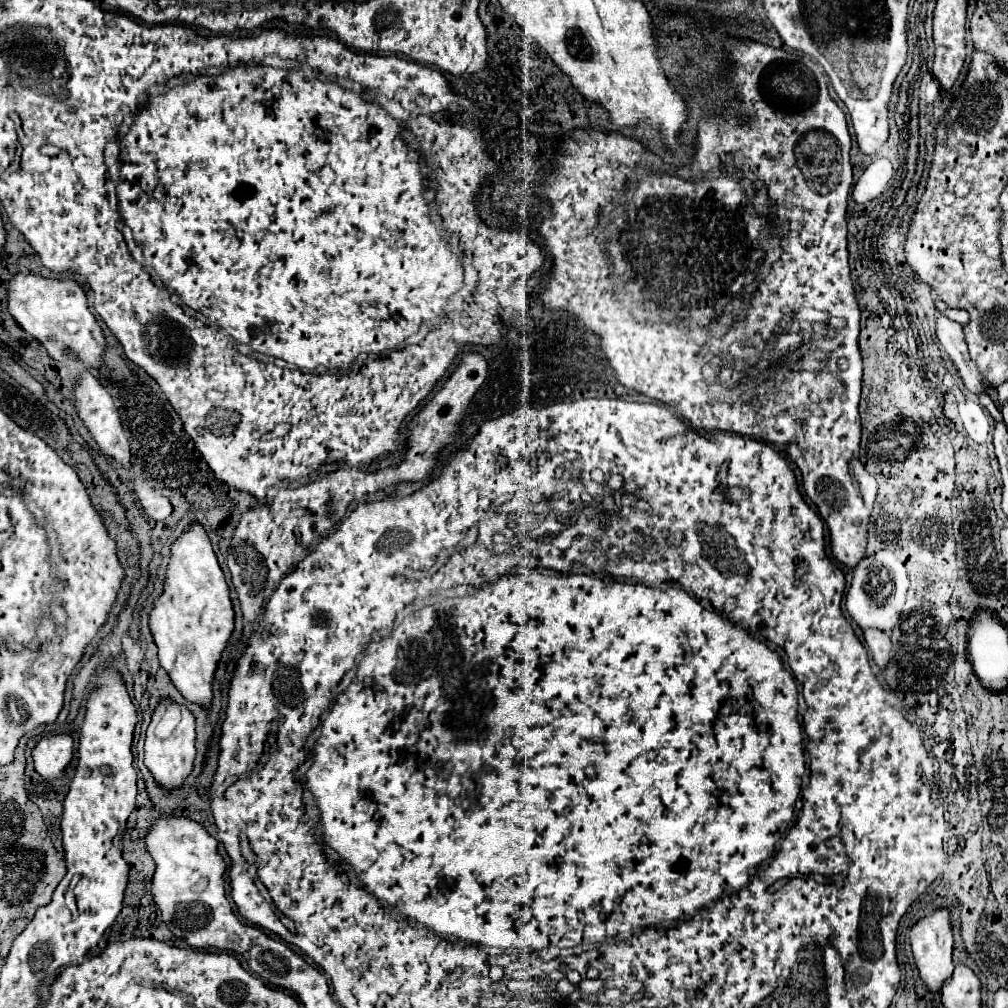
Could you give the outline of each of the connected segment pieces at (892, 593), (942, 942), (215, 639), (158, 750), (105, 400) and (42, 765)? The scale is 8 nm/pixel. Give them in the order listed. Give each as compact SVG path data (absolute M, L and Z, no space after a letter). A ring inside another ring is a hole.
M881 550L873 556L863 558L863 562L859 562L859 566L853 570L853 582L845 600L845 608L861 630L873 628L891 634L891 630L897 626L903 614L907 588L909 588L909 576L903 562L899 562L899 558L893 552ZM869 586L873 588L873 594L869 594Z
M939 908L929 912L927 916L923 916L909 932L909 940L911 940L911 948L913 948L913 958L915 964L921 972L921 978L925 982L925 986L935 992L941 990L943 982L947 980L947 976L953 970L953 962L951 962L951 950L953 950L953 932L951 932L951 910L949 908Z
M193 524L175 540L163 594L155 602L149 626L159 648L159 664L167 670L175 688L187 702L209 708L215 670L235 628L235 612L223 570L201 524Z
M161 700L159 706L153 712L153 720L147 728L145 738L145 766L153 774L155 782L167 790L179 790L187 776L193 772L193 760L195 760L195 718L193 714L175 702Z
M83 374L83 378L79 380L79 384L75 386L73 402L75 402L77 410L79 410L81 420L83 420L85 426L89 428L91 436L95 438L95 442L99 444L101 452L103 452L103 454L109 454L109 456L113 456L117 462L129 466L129 460L131 460L129 442L127 442L127 438L125 438L119 412L117 412L117 408L115 408L115 404L113 404L113 398L111 398L111 396L107 394L107 390L99 384L99 380L93 378L91 374Z
M69 734L43 738L33 750L35 772L47 780L61 778L65 768L73 760L73 752L73 738Z

